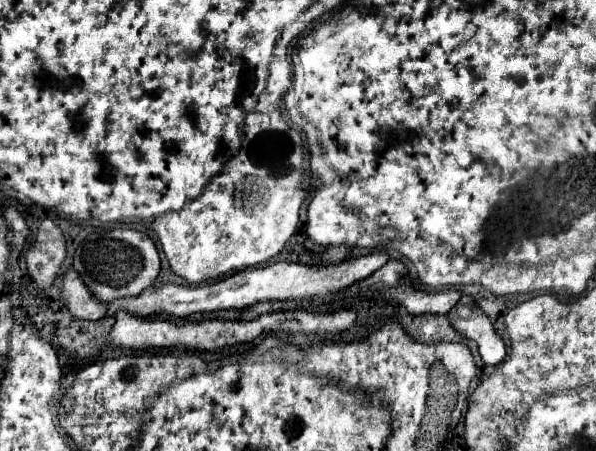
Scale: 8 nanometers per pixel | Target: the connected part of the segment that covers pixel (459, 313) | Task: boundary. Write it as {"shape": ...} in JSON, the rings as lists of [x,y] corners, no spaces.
{"shape":[[[463,295],[459,303],[447,313],[447,317],[459,333],[477,343],[479,355],[485,365],[497,365],[505,359],[507,353],[503,339],[495,333],[491,319],[477,307],[473,297]]]}

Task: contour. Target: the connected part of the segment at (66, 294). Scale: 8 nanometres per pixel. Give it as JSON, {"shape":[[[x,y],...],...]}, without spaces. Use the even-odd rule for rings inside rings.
{"shape":[[[71,269],[67,271],[63,279],[63,297],[61,297],[71,311],[73,317],[79,319],[101,319],[103,311],[107,311],[107,303],[95,299],[89,291],[83,279]]]}

